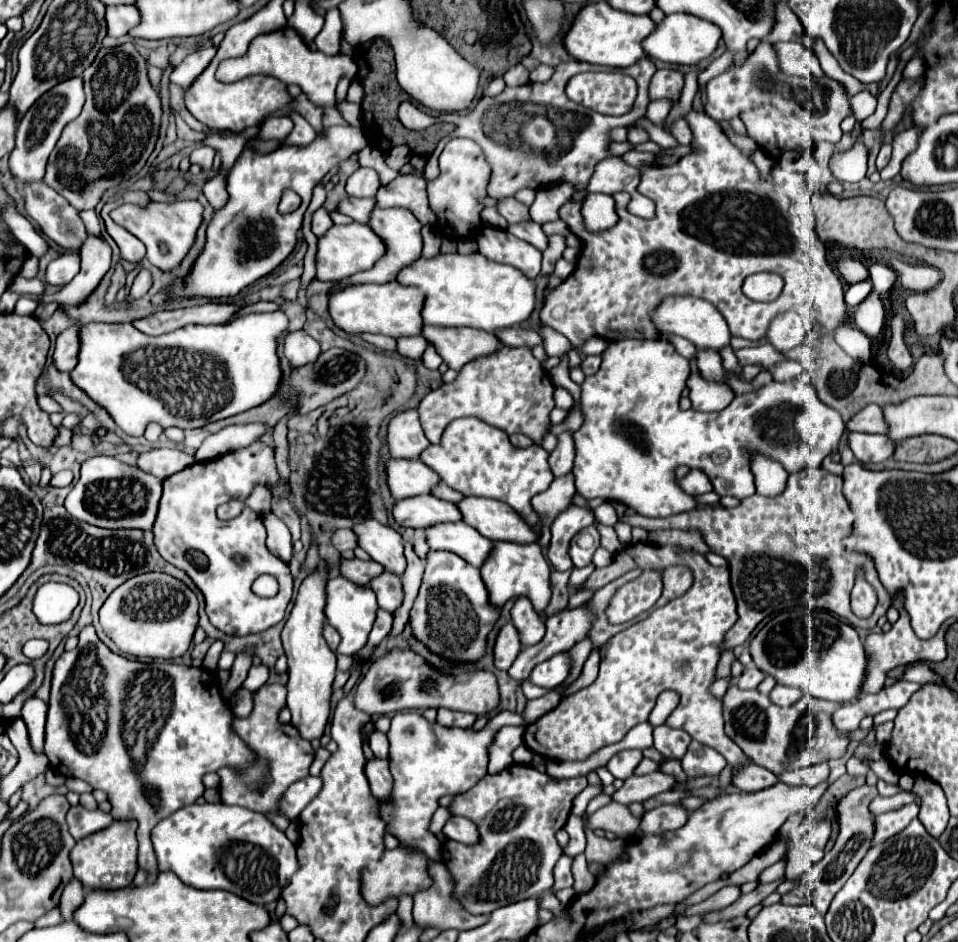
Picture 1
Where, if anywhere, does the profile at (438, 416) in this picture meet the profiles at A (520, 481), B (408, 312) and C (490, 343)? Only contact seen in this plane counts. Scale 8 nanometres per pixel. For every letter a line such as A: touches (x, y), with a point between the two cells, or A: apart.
A: touches (471, 417)
B: apart
C: touches (482, 357)

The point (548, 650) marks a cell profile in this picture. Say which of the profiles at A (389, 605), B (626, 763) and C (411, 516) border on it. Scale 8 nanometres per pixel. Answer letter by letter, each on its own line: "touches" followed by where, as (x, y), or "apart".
A: apart
B: apart
C: apart

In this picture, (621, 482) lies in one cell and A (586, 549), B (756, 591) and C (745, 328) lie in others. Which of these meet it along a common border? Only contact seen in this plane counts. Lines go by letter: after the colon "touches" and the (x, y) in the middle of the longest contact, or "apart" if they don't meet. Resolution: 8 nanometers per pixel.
A: apart
B: touches (666, 516)
C: touches (638, 339)

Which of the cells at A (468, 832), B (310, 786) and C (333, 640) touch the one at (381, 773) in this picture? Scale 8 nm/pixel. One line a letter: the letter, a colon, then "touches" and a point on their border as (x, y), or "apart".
A: apart
B: apart
C: apart

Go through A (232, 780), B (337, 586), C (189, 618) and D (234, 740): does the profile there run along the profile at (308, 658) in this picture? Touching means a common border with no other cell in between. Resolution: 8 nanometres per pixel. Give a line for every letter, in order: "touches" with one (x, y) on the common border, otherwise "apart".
A: touches (285, 695)
B: touches (326, 601)
C: apart
D: apart

